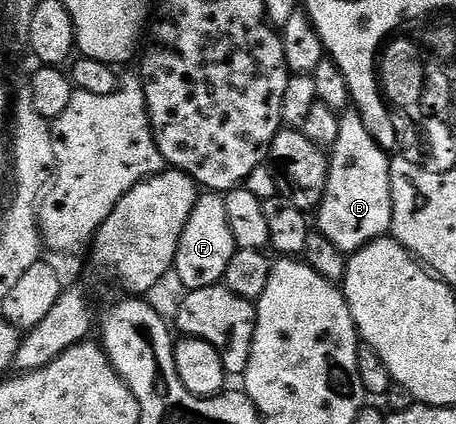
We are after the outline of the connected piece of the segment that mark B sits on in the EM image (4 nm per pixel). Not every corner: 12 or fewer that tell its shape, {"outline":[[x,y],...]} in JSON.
{"outline":[[340,116],[317,216],[352,254],[391,233],[391,157]]}

